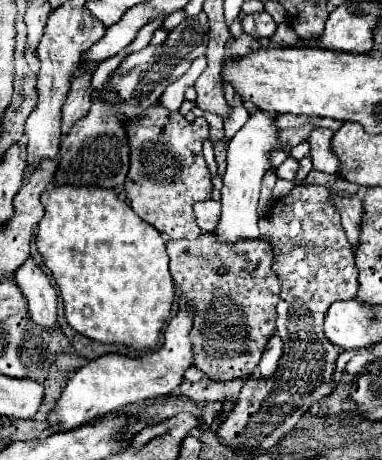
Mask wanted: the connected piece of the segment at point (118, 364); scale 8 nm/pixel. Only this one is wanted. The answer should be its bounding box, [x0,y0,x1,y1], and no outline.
[48,304,192,432]

